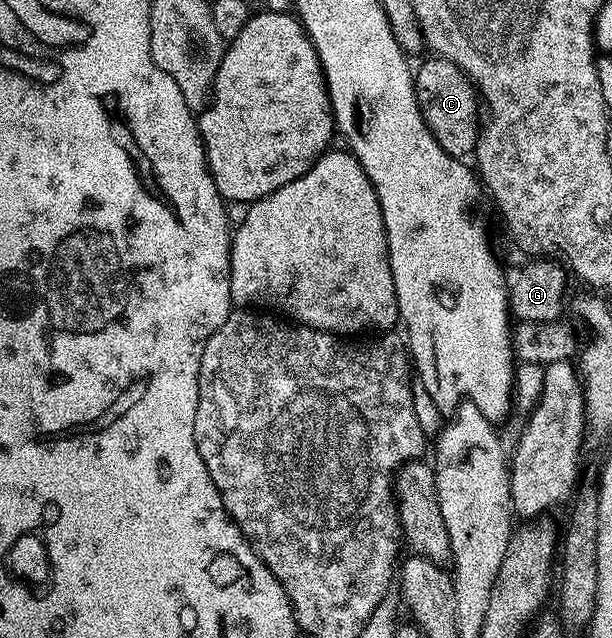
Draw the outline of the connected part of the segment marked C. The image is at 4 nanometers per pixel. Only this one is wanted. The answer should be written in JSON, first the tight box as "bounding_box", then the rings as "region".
{"bounding_box":[414,55,482,158],"region":[[[435,55],[429,56],[429,58],[429,61],[422,62],[414,69],[418,107],[423,111],[426,123],[430,127],[434,139],[438,139],[442,151],[446,151],[446,155],[451,157],[467,158],[467,153],[469,156],[475,150],[476,140],[480,138],[482,128],[482,109],[478,104],[478,90],[472,84],[471,79],[454,62]]]}

